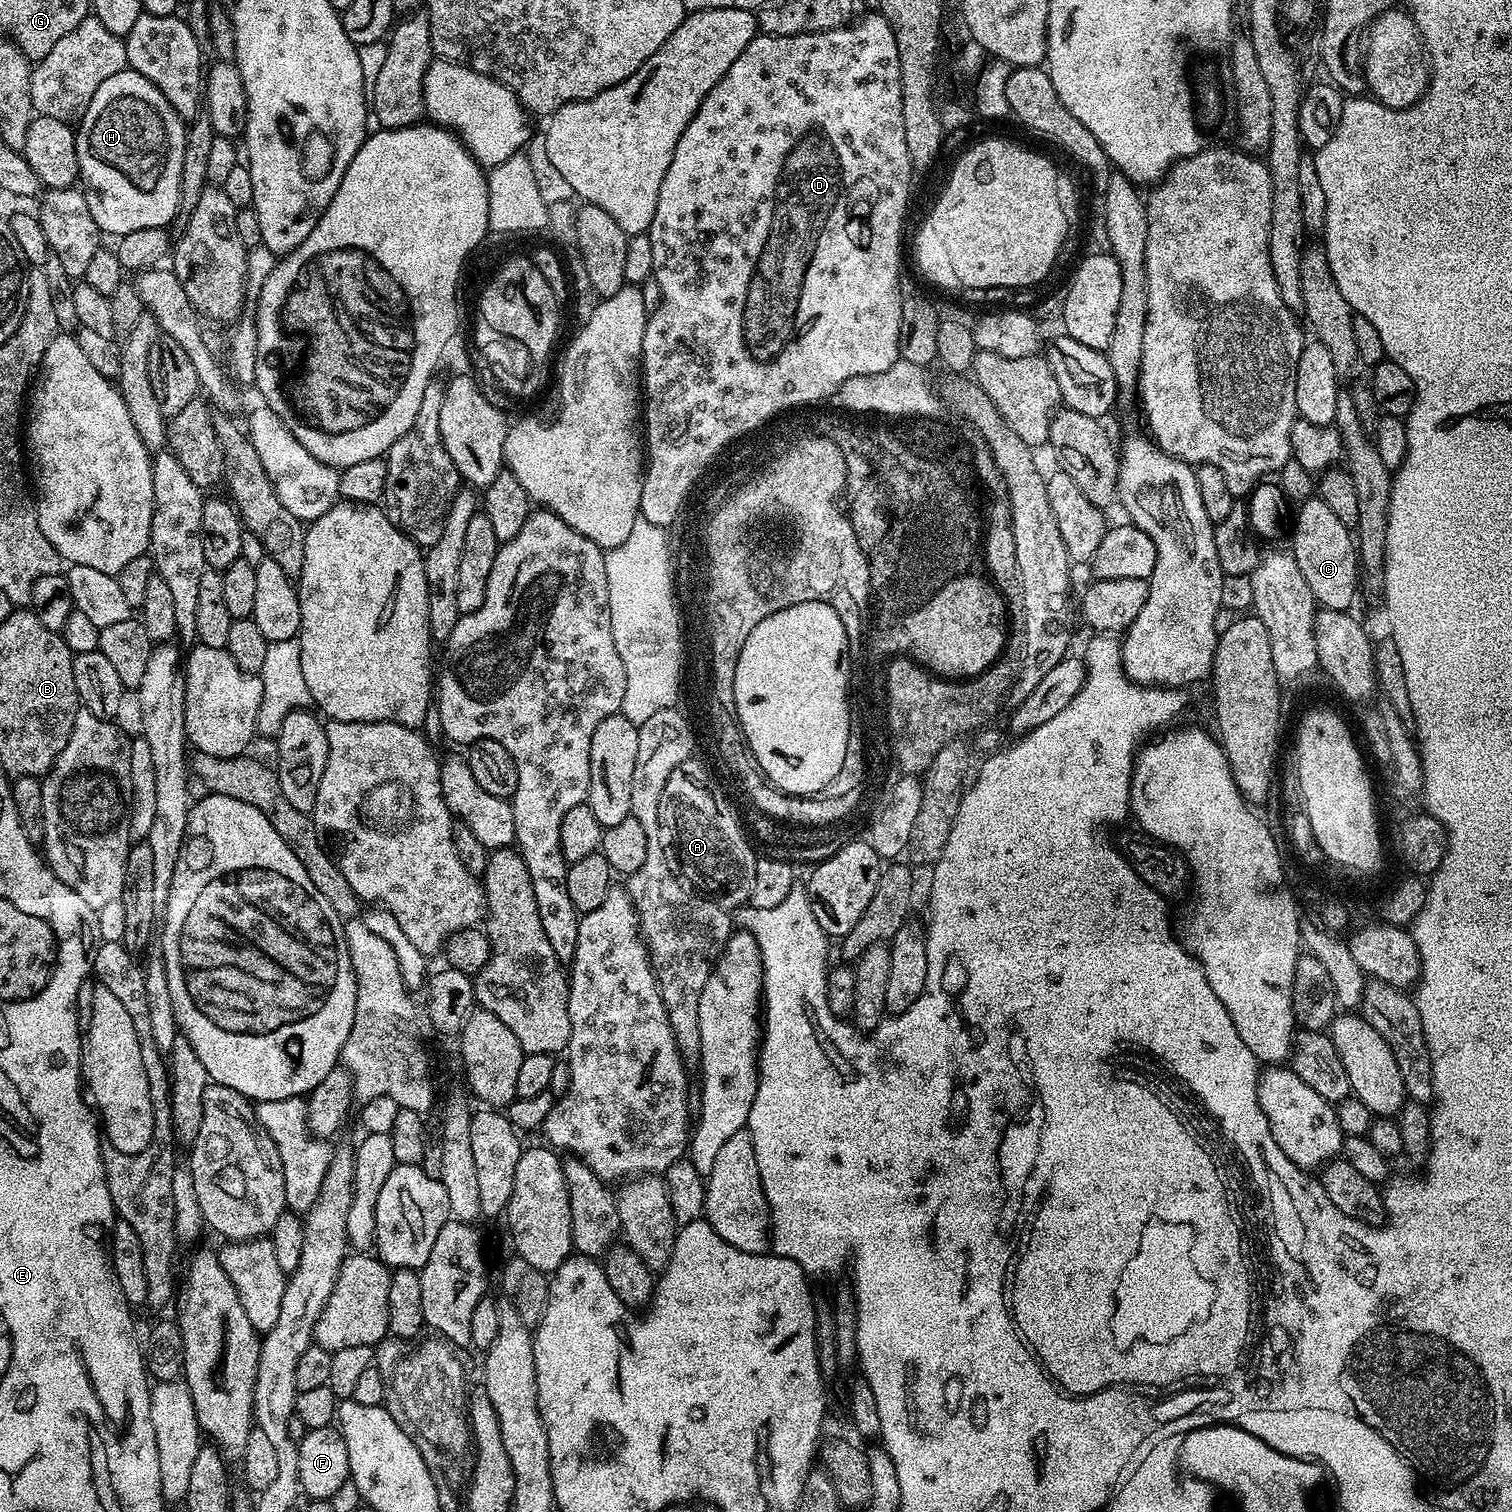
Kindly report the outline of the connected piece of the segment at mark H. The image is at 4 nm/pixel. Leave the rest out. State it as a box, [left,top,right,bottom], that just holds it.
[75,70,188,238]

